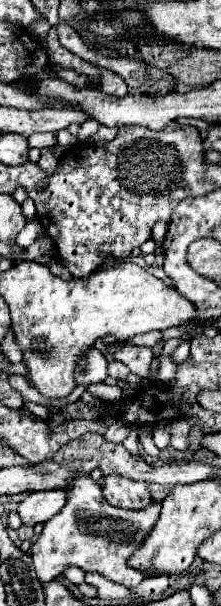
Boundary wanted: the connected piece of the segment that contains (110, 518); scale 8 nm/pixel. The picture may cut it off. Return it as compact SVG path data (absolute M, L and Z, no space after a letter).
M89 476L77 478L67 490L67 506L53 518L45 522L45 528L37 542L31 546L33 566L37 578L47 584L53 580L63 580L63 572L69 566L77 566L85 572L97 572L117 584L127 588L139 586L147 572L129 566L129 558L141 548L143 540L151 534L161 514L161 502L153 500L143 510L123 510L111 506L103 494L101 486Z

